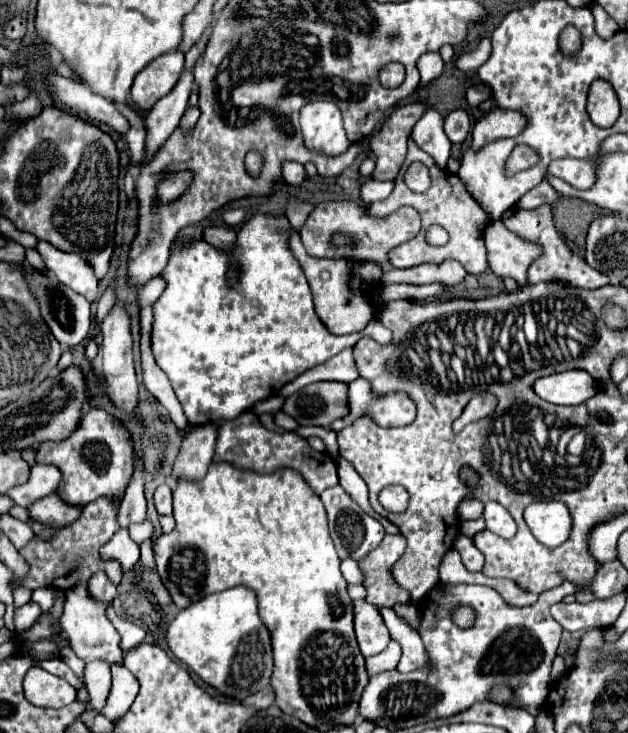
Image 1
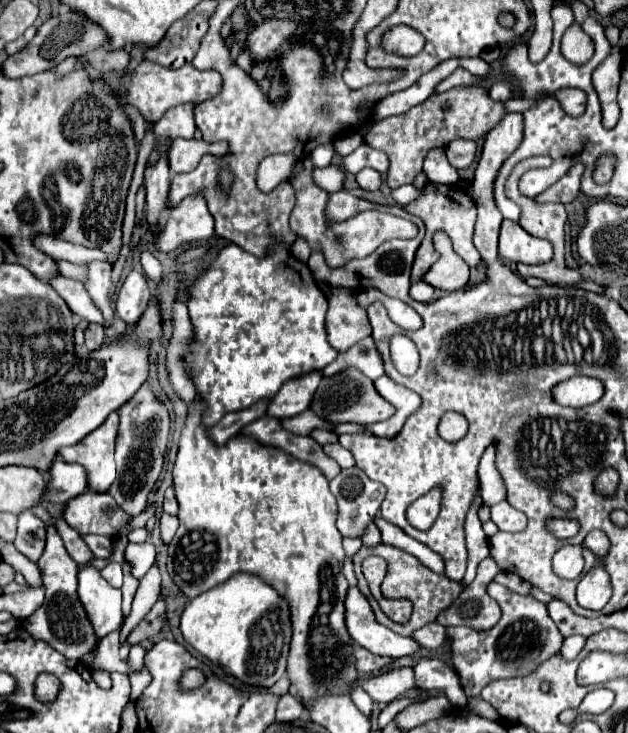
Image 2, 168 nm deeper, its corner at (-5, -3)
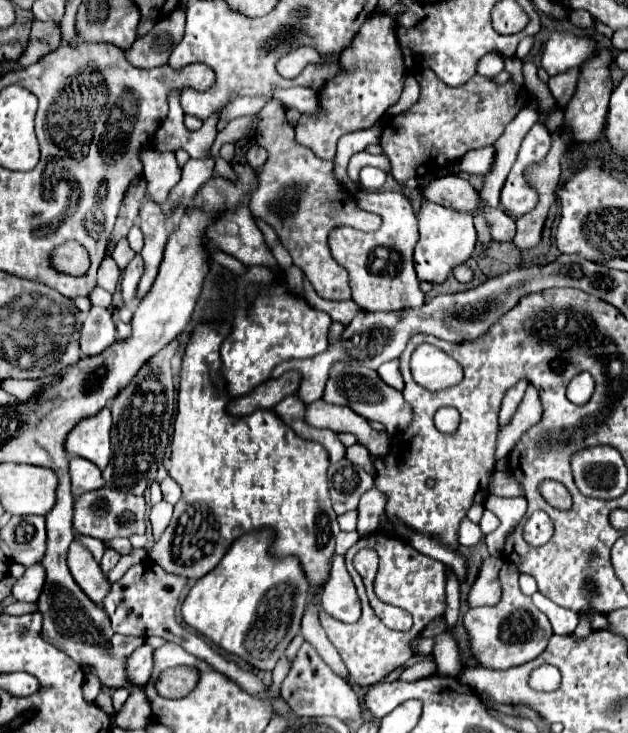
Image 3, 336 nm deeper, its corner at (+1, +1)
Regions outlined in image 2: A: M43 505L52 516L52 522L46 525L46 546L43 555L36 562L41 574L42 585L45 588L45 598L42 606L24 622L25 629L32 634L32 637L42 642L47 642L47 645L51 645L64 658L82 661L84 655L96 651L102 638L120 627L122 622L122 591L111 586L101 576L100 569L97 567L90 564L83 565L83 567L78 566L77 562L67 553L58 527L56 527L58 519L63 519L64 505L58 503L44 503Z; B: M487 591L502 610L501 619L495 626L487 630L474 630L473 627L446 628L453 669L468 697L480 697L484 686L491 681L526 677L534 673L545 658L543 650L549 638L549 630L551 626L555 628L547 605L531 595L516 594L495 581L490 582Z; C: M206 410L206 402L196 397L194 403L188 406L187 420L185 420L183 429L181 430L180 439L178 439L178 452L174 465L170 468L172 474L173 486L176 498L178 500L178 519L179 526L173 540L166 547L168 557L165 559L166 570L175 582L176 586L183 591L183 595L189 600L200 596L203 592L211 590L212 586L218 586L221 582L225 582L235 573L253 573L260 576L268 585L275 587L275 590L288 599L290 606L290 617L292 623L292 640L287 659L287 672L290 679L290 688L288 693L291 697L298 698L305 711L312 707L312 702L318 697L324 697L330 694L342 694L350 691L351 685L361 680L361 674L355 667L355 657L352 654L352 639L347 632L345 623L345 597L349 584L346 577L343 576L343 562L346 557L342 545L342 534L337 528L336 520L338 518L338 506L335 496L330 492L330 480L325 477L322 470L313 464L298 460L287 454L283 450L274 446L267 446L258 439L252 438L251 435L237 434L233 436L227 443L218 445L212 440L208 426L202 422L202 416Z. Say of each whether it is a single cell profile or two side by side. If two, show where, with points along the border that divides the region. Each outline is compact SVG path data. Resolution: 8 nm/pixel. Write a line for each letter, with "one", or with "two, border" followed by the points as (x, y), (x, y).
A: two, border (80, 567), (77, 570), (78, 599), (90, 620), (95, 636), (99, 640)
B: one
C: one

